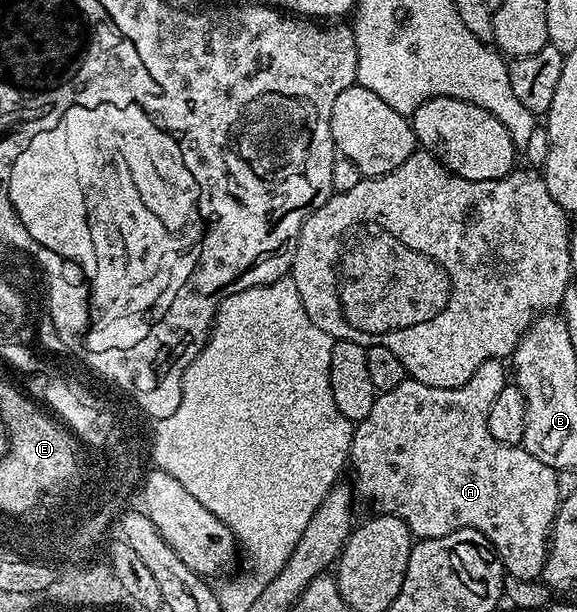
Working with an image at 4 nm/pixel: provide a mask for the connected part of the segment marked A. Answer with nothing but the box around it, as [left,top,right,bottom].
[349,361,561,581]

